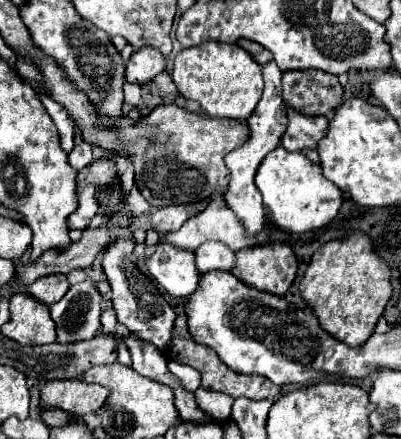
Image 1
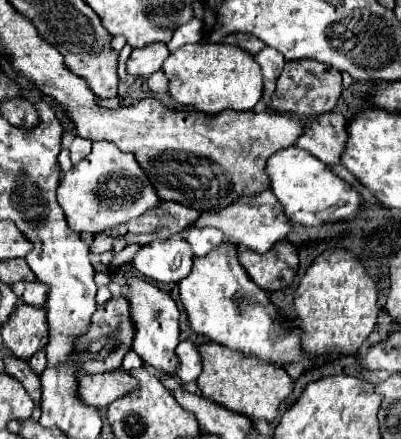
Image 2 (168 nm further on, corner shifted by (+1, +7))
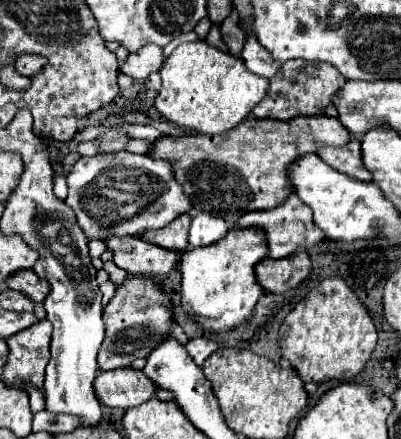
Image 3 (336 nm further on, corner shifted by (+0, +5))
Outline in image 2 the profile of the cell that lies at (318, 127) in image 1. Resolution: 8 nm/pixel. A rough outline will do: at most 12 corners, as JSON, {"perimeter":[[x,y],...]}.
{"perimeter":[[346,117],[308,119],[296,147],[340,163]]}

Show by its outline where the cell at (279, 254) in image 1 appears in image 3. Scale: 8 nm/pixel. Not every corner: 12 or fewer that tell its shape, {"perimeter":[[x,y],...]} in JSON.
{"perimeter":[[309,255],[263,259],[257,281],[267,293],[287,293],[311,273]]}

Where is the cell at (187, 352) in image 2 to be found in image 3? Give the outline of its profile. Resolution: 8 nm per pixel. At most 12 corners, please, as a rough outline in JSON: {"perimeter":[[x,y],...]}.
{"perimeter":[[207,337],[189,339],[185,345],[191,359],[201,367],[217,351]]}

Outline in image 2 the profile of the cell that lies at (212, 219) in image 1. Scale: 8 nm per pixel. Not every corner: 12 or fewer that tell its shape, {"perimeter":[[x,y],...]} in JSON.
{"perimeter":[[270,189],[192,227],[216,227],[230,243],[266,253],[290,221]]}

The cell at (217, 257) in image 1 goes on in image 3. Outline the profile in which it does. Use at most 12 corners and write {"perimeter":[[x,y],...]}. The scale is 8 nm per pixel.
{"perimeter":[[195,213],[189,245],[203,247],[227,233],[219,217]]}

